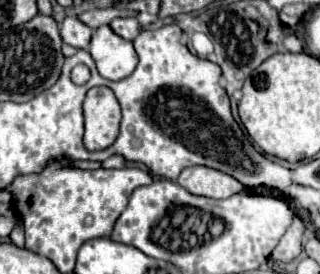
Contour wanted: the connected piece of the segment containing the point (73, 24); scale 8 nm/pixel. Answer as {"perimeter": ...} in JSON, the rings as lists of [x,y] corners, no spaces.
{"perimeter":[[[66,17],[60,27],[60,37],[66,45],[72,45],[76,49],[88,49],[92,29],[86,27],[78,17]]]}

